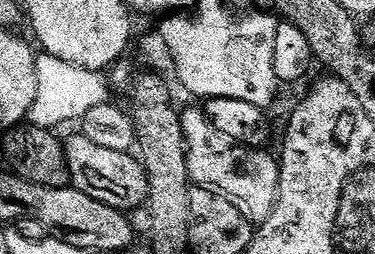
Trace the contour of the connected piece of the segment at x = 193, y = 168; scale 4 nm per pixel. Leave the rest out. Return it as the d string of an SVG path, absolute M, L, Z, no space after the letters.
M197 108L183 109L180 117L182 130L184 131L184 147L188 154L188 178L193 185L201 188L211 188L214 192L220 192L227 200L233 200L242 210L242 214L253 222L263 222L276 207L276 198L280 195L280 161L275 155L271 156L268 150L245 148L243 144L236 143L218 126L208 121L207 114Z

